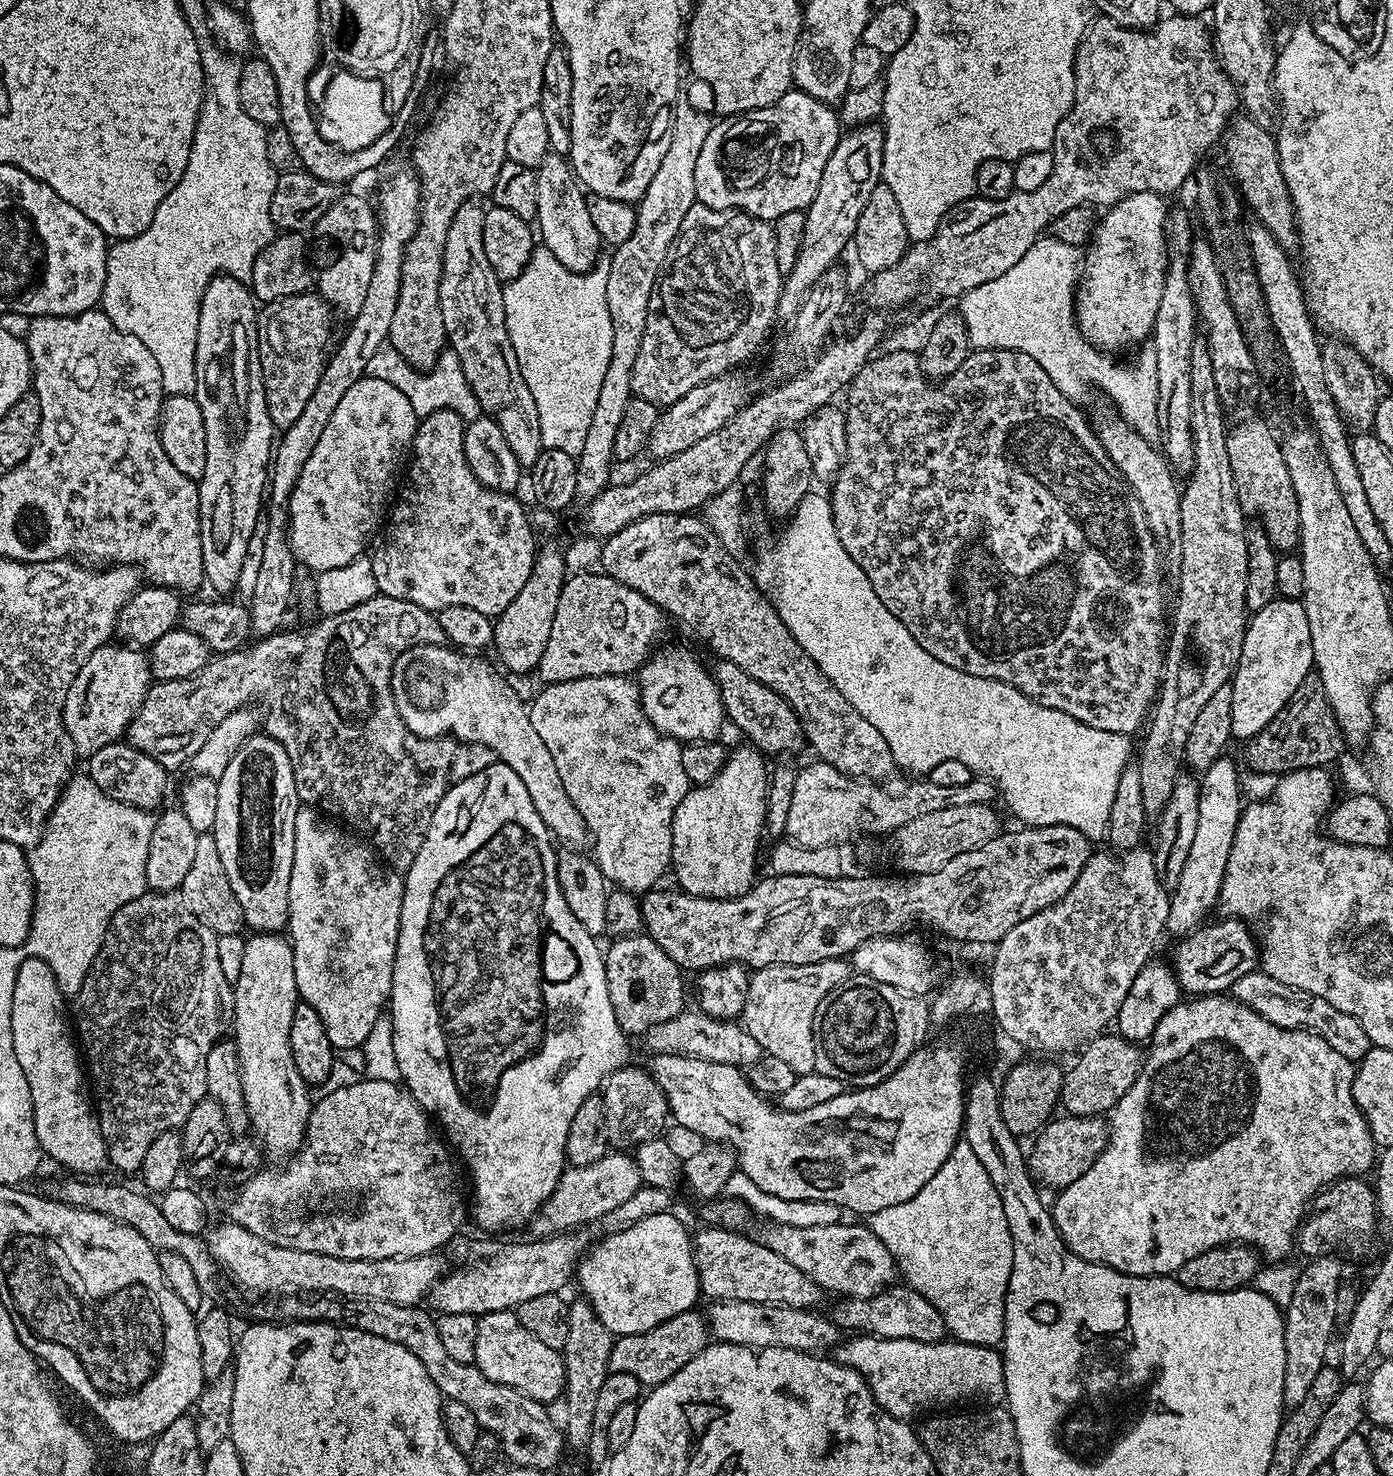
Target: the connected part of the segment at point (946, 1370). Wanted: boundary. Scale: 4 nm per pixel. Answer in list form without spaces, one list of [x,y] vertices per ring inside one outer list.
[[[871,1334],[857,1335],[857,1340],[839,1349],[839,1363],[847,1364],[867,1379],[880,1405],[890,1415],[907,1421],[919,1412],[940,1410],[943,1404],[960,1404],[977,1396],[988,1406],[1000,1406],[1006,1400],[1004,1360],[995,1347],[951,1342],[918,1342],[910,1338],[881,1340]]]

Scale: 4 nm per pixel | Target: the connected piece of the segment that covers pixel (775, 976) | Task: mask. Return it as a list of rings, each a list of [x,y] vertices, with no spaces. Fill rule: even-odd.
[[[840,958],[813,964],[774,964],[769,968],[757,968],[751,975],[747,995],[744,997],[743,1026],[758,1040],[767,1055],[782,1058],[782,1062],[787,1062],[790,1070],[797,1074],[815,1072],[816,1017],[824,1001],[849,979],[849,965]]]

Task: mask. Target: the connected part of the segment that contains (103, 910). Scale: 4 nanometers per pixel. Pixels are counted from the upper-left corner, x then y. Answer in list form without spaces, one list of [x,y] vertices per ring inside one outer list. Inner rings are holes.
[[[87,774],[75,776],[64,786],[39,842],[31,845],[27,853],[34,885],[34,903],[32,929],[28,931],[22,948],[28,956],[45,960],[57,978],[81,982],[88,976],[116,911],[126,906],[126,902],[134,902],[145,895],[148,888],[146,858],[154,832],[151,811],[110,798]]]

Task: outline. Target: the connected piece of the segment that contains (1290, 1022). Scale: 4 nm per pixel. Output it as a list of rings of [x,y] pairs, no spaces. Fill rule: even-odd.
[[[1268,977],[1268,1020],[1278,1028],[1291,1030],[1303,1030],[1313,1036],[1321,1036],[1329,1046],[1338,1050],[1338,1054],[1345,1056],[1347,1060],[1359,1062],[1373,1047],[1370,1038],[1362,1026],[1348,1014],[1342,1014],[1340,1010],[1334,1010],[1326,998],[1318,998],[1306,990],[1298,990],[1294,986],[1286,986],[1274,978]]]

